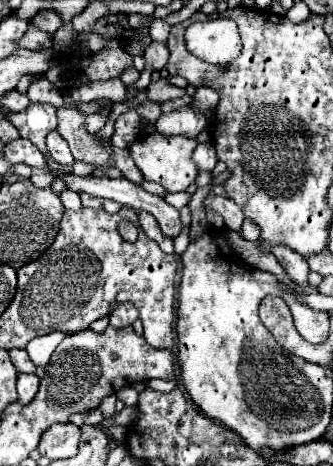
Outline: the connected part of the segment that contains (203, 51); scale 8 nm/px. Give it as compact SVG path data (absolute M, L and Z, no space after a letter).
M217 18L195 22L185 34L187 50L209 64L227 64L241 52L241 38L233 20Z

